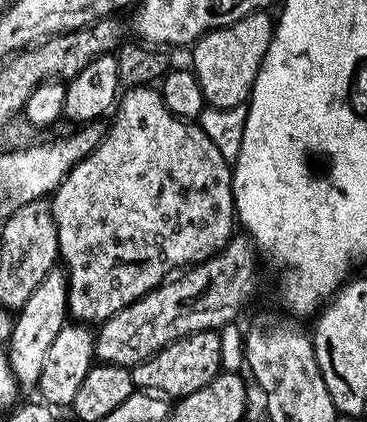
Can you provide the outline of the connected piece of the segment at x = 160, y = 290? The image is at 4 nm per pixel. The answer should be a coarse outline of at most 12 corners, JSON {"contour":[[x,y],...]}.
{"contour":[[232,236],[98,325],[96,361],[132,369],[236,323],[261,257]]}

